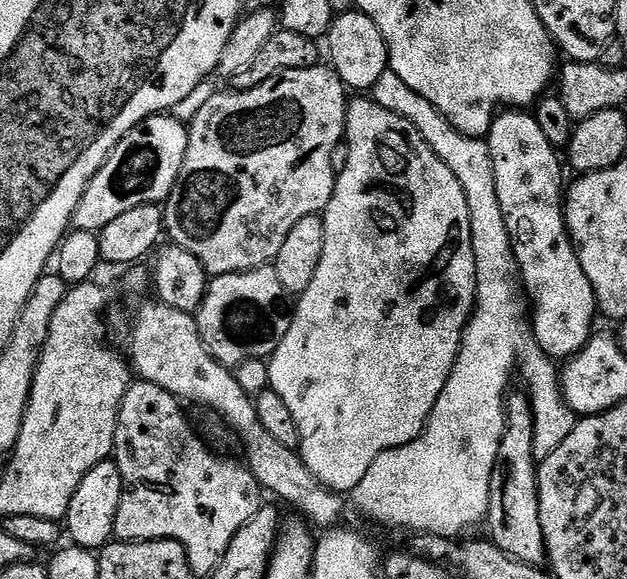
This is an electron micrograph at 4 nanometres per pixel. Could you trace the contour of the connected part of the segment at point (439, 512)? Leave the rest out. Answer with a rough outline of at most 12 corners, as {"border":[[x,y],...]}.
{"border":[[389,68],[371,97],[458,176],[476,305],[424,431],[354,491],[384,526],[485,521],[524,369],[542,460],[570,436],[484,138]]}

